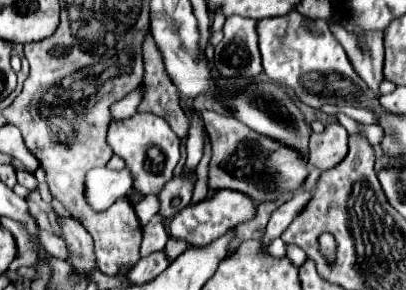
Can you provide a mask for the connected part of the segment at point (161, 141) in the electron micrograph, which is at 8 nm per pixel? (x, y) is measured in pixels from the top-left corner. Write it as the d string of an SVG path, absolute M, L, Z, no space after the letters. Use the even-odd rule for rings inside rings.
M135 113L125 121L111 123L107 131L107 143L131 171L133 189L141 191L143 195L157 195L163 189L163 185L173 179L175 167L181 157L179 137L171 131L163 117L151 113Z

